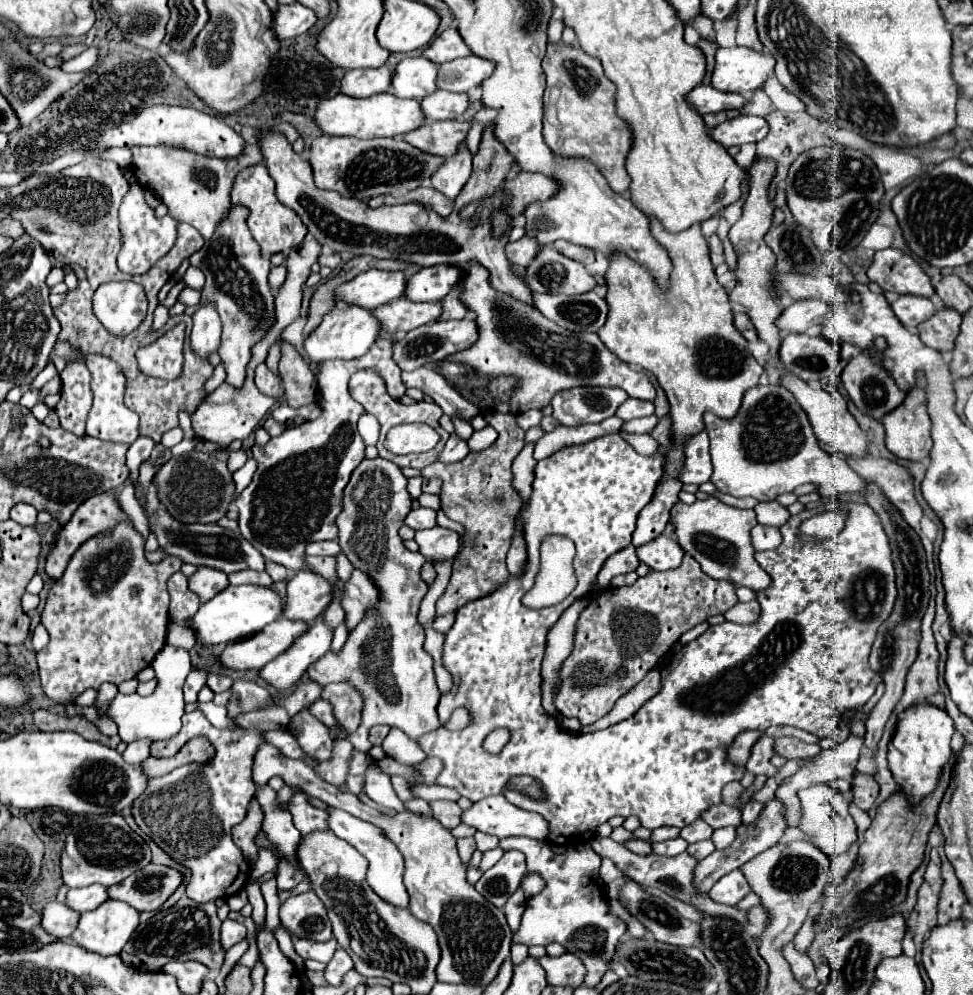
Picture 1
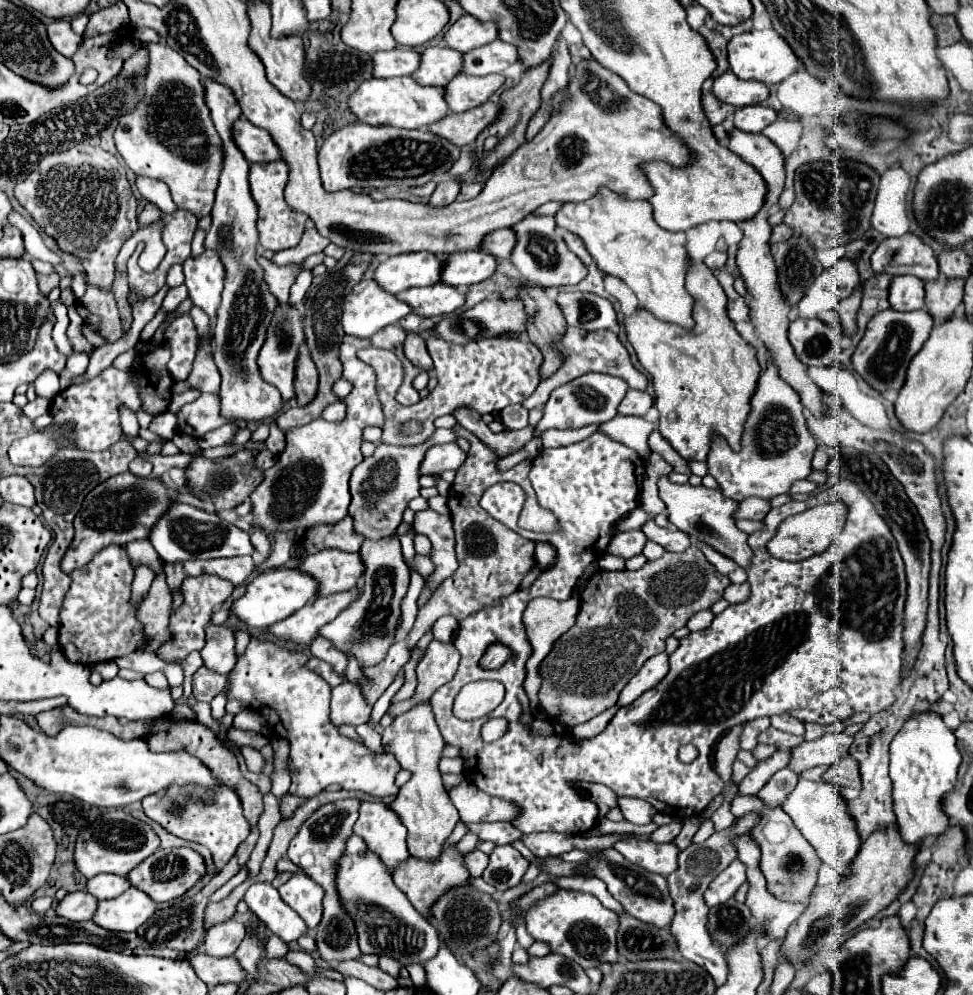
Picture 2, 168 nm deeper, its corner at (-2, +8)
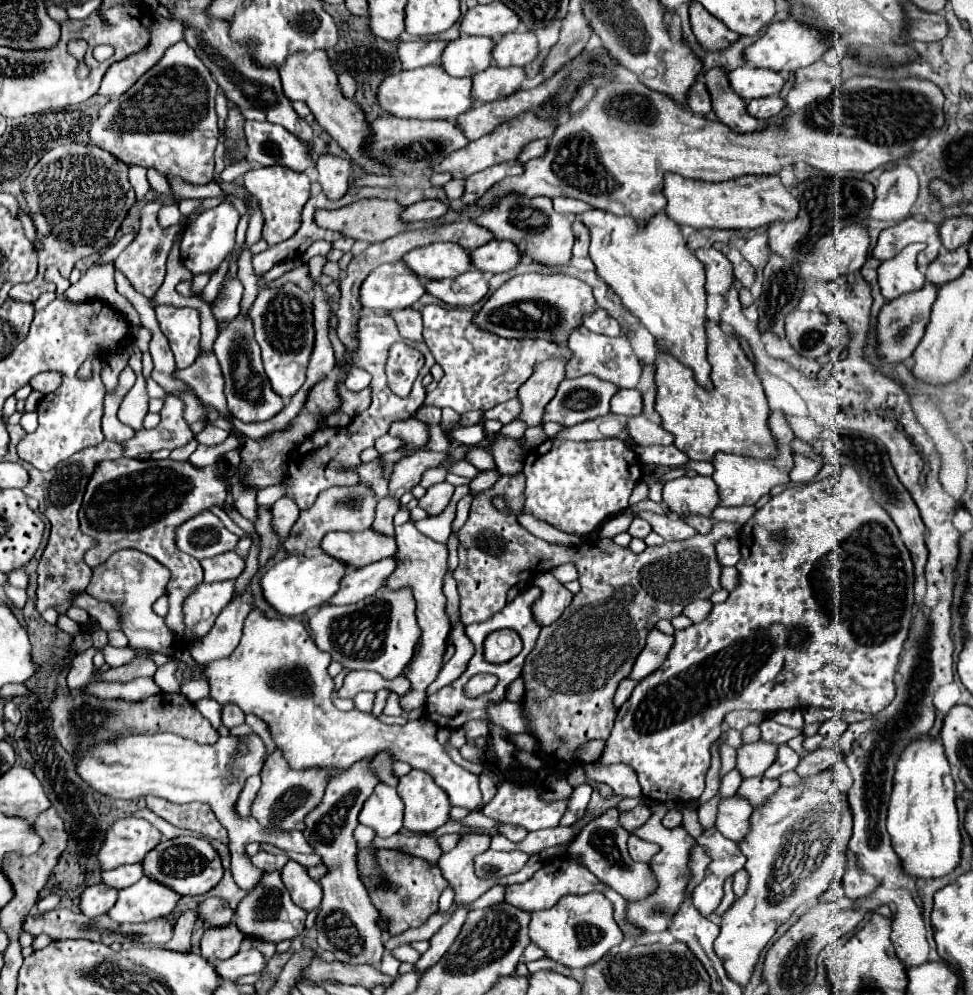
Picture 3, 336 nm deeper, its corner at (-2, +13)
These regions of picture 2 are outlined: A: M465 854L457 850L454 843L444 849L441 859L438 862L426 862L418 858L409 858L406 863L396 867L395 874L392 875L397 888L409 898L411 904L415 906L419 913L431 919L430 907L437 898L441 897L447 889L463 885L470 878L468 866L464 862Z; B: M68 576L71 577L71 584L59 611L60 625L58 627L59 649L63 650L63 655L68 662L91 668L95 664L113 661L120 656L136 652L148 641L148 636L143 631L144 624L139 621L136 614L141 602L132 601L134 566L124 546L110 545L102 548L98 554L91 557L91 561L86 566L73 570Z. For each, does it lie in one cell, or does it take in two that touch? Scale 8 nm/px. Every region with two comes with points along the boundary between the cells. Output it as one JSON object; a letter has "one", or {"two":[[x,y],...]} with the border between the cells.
{"A":"one","B":"one"}

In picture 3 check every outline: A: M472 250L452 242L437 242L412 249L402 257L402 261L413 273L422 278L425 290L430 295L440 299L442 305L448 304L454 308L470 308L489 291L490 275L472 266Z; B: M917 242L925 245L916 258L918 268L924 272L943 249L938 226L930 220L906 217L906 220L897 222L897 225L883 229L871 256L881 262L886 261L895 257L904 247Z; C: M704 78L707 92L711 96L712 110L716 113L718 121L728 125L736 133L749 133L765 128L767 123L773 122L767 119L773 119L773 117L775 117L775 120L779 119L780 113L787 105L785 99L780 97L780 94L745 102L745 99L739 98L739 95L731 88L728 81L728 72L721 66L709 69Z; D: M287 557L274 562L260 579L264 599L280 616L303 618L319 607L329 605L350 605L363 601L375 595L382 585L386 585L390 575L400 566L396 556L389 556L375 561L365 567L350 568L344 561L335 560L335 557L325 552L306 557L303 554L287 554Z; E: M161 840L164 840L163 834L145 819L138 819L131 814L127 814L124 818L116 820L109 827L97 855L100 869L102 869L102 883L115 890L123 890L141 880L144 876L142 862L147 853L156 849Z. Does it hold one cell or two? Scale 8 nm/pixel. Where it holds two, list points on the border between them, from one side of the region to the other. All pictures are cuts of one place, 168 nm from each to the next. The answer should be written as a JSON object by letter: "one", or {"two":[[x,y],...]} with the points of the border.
{"A":{"two":[[473,267],[454,277],[425,278],[422,280]]},"B":"one","C":{"two":[[747,102],[746,110],[752,116],[766,123]]},"D":{"two":[[350,568],[343,575],[339,588],[328,603]]},"E":{"two":[[141,863],[126,863],[102,870]]}}

